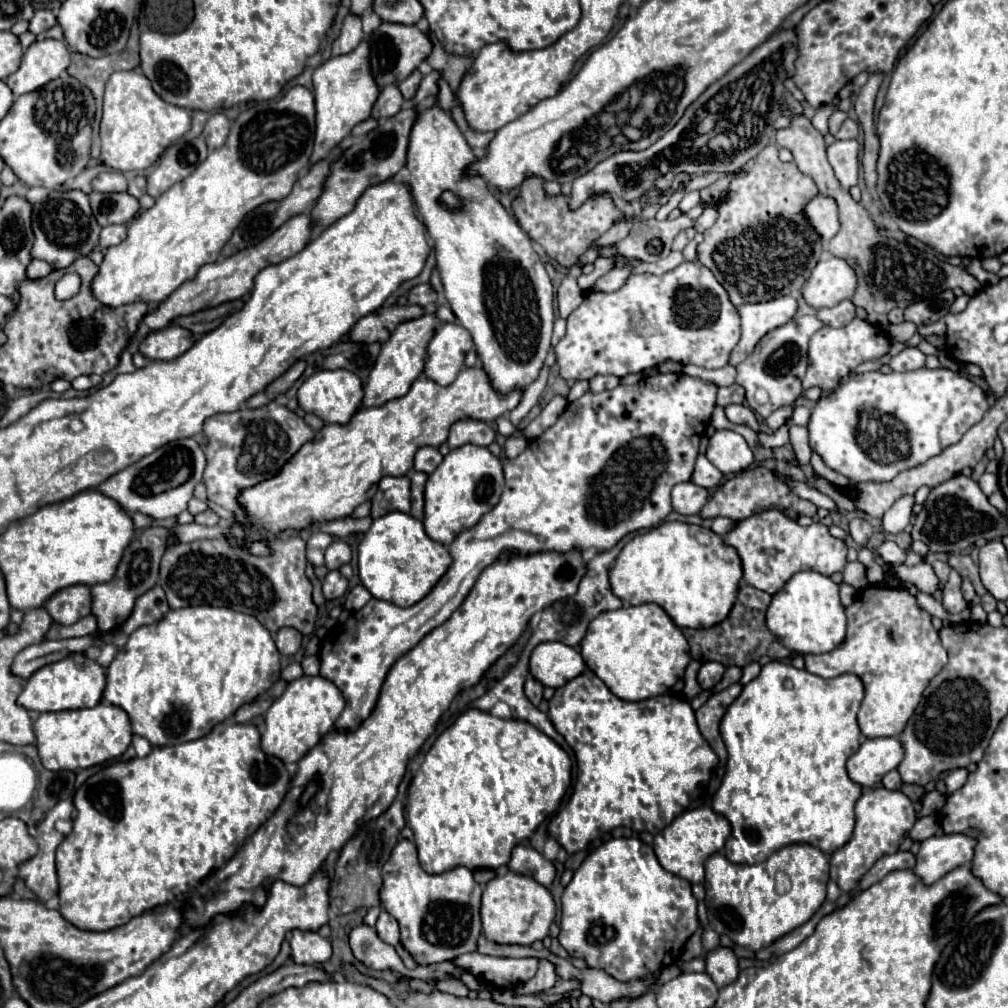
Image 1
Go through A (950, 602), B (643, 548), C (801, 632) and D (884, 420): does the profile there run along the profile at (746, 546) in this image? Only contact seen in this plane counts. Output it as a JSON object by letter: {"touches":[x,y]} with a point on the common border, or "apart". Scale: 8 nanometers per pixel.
{"A":"apart","B":{"touches":[737,555]},"C":{"touches":[802,571]},"D":"apart"}

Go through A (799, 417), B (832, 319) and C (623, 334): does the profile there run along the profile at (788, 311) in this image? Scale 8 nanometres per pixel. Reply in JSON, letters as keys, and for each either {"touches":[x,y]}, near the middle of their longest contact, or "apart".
{"A":"apart","B":"apart","C":{"touches":[740,334]}}

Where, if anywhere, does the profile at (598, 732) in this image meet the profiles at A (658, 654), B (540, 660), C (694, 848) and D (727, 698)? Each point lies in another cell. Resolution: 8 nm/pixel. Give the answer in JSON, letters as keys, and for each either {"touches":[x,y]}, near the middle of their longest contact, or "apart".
{"A":{"touches":[619,697]},"B":{"touches":[572,679]},"C":{"touches":[671,823]},"D":{"touches":[701,733]}}

